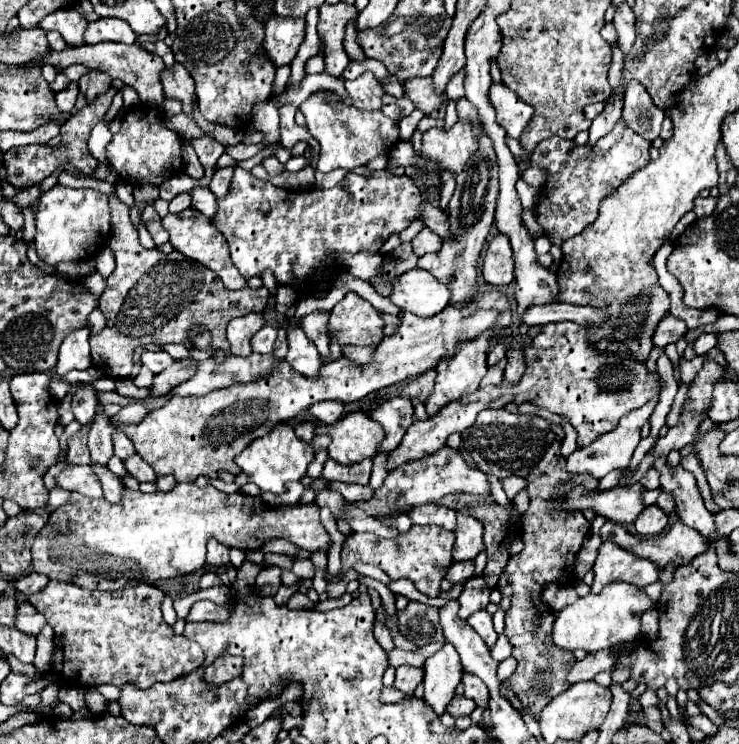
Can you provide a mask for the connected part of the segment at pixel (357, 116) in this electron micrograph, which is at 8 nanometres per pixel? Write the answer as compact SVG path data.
M310 95L300 105L300 111L306 117L310 135L320 143L320 157L314 169L322 173L330 173L334 169L352 171L376 157L388 157L392 147L398 143L398 121L386 117L382 111L358 111L350 105L332 109L324 99L316 99L316 95Z

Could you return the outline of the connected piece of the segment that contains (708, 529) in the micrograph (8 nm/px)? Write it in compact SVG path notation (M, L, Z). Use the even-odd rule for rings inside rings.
M660 459L660 463L656 463L656 469L660 471L662 489L670 491L676 497L678 517L688 527L694 527L704 537L708 537L714 531L714 515L704 507L694 475L684 471L680 465L674 469L668 467L666 459Z

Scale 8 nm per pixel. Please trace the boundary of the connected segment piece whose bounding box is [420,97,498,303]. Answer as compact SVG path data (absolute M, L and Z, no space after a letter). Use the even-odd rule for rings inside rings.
M462 97L458 101L458 115L472 119L476 123L476 135L480 147L476 153L468 159L462 173L456 177L458 185L448 205L448 219L450 219L450 237L444 239L442 249L434 255L420 257L420 267L428 269L440 283L446 283L452 291L452 303L464 303L466 299L472 299L476 295L476 265L482 251L482 245L486 241L486 235L494 221L494 207L496 207L496 191L498 191L498 179L496 179L496 155L492 155L492 143L488 143L488 137L484 131L480 131L480 121L476 121L476 111L472 111L472 105Z

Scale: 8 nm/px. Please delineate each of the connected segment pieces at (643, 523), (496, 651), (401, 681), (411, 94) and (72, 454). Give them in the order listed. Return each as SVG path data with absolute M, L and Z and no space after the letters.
M656 505L646 507L638 515L638 519L634 521L634 527L636 527L638 535L642 535L642 537L658 535L666 529L666 525L668 525L668 515L664 511L660 511L660 507L656 507Z
M504 633L498 635L498 641L496 641L496 645L494 645L490 651L492 651L492 657L494 657L496 661L504 661L504 659L510 657L512 647L510 647L510 643L508 643L508 639L506 639Z
M402 665L402 667L396 669L394 687L400 689L400 691L404 691L404 693L412 693L422 683L422 677L424 677L424 671L422 669Z
M416 77L416 79L408 79L404 81L404 89L406 89L406 97L416 105L416 109L422 109L424 115L430 115L432 111L440 109L440 105L446 101L444 93L436 93L434 91L434 81L432 77Z
M76 431L70 439L68 439L68 463L90 463L90 451L88 451L88 443L86 443L88 435L84 431Z

